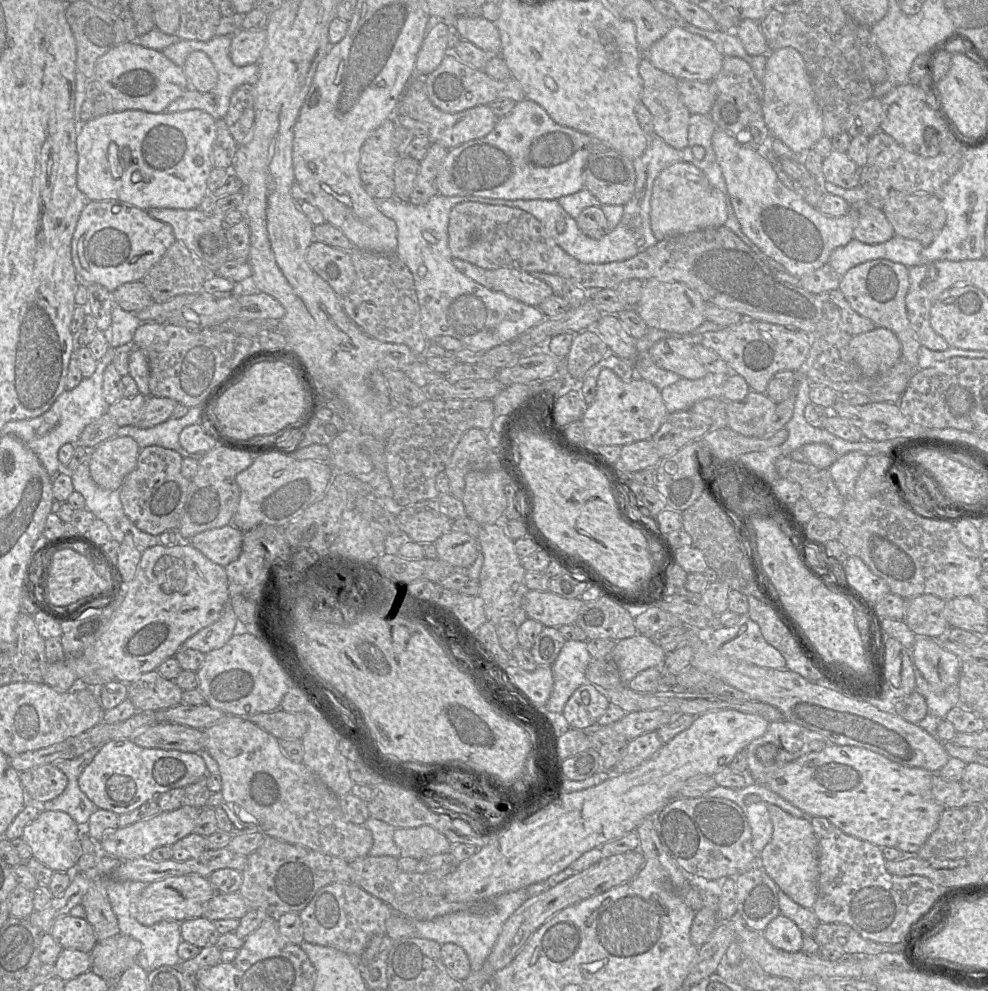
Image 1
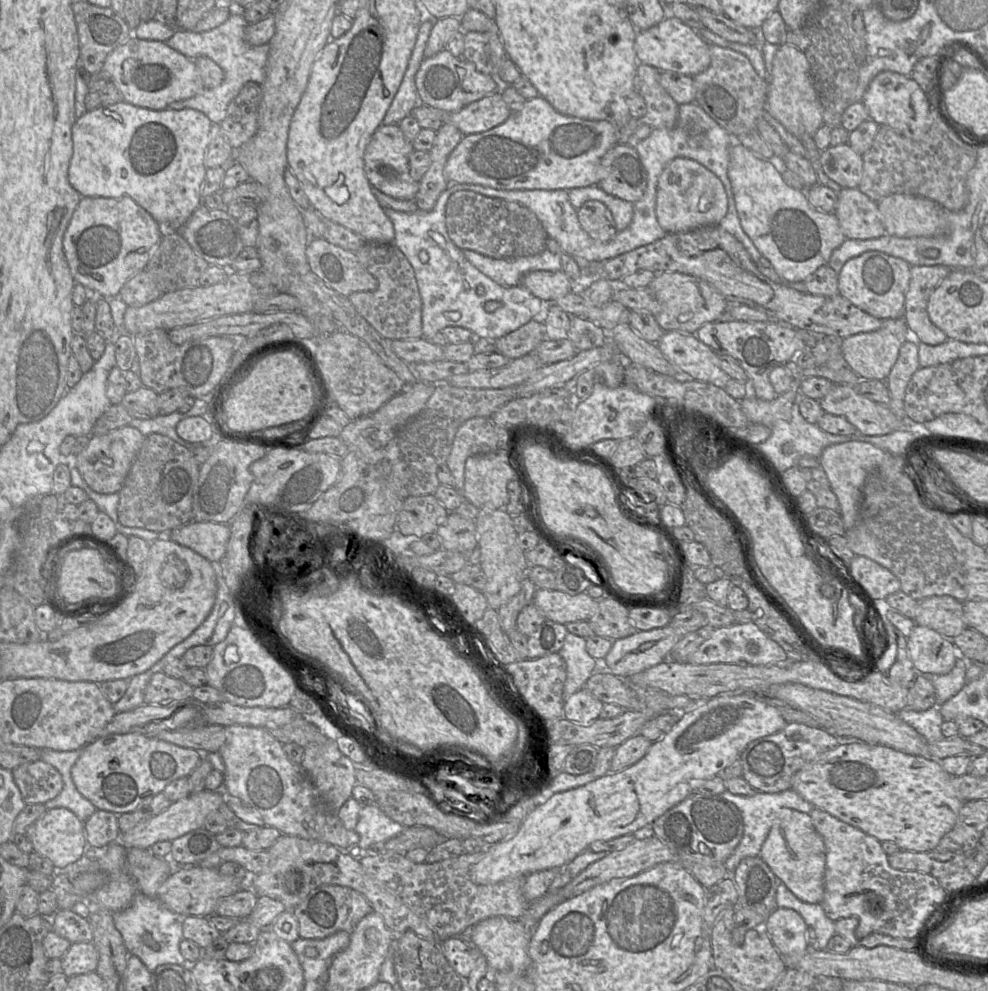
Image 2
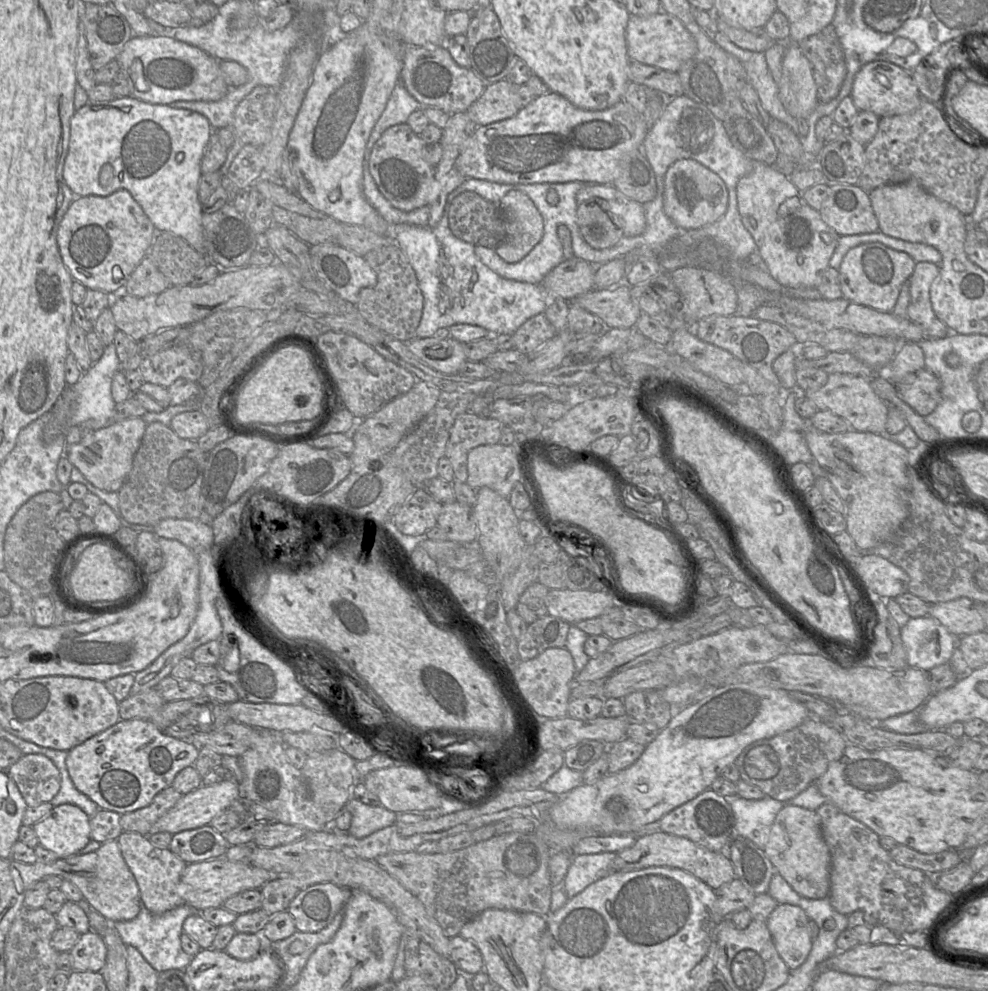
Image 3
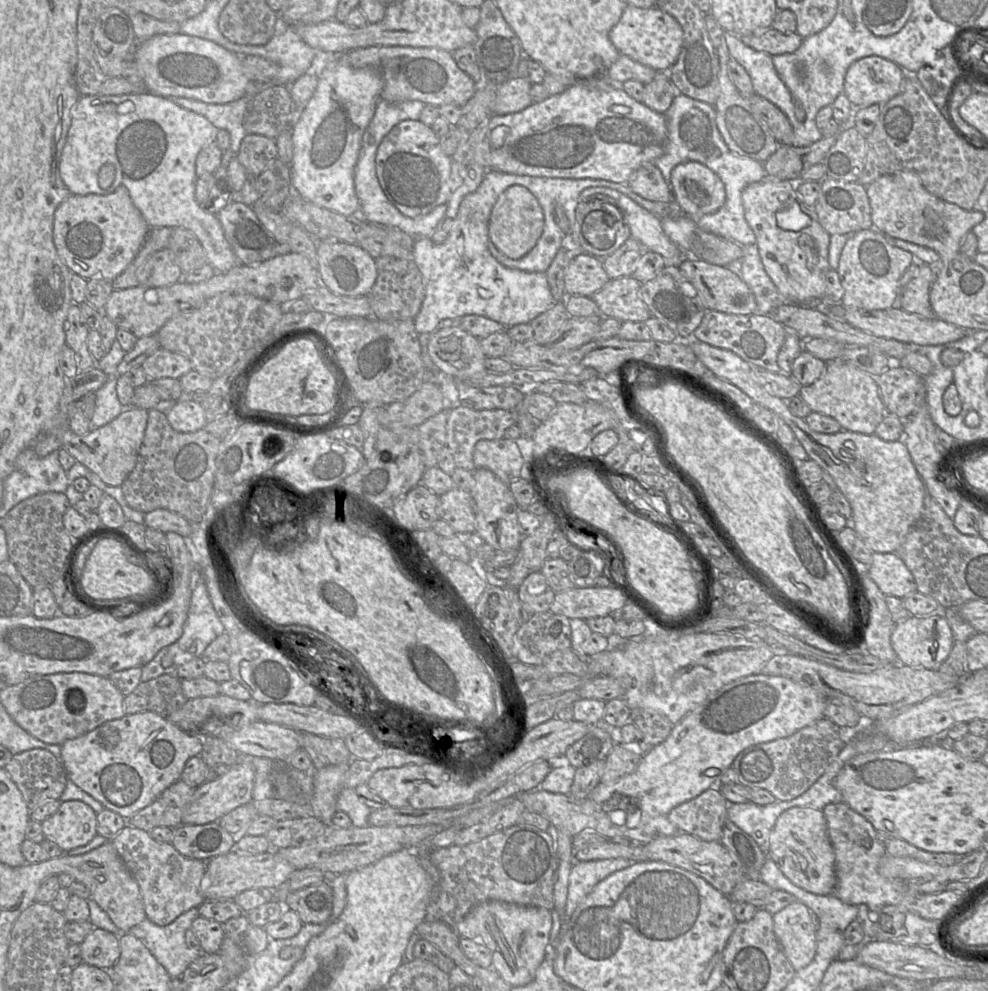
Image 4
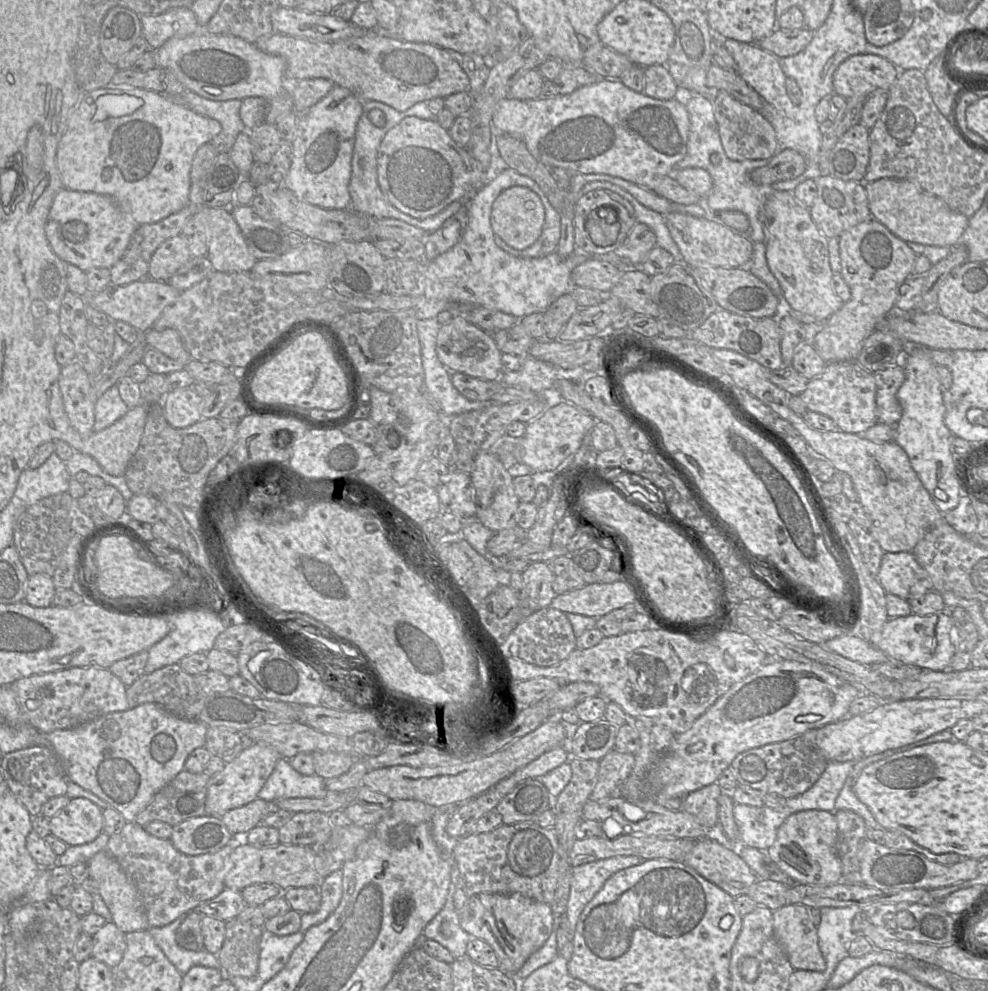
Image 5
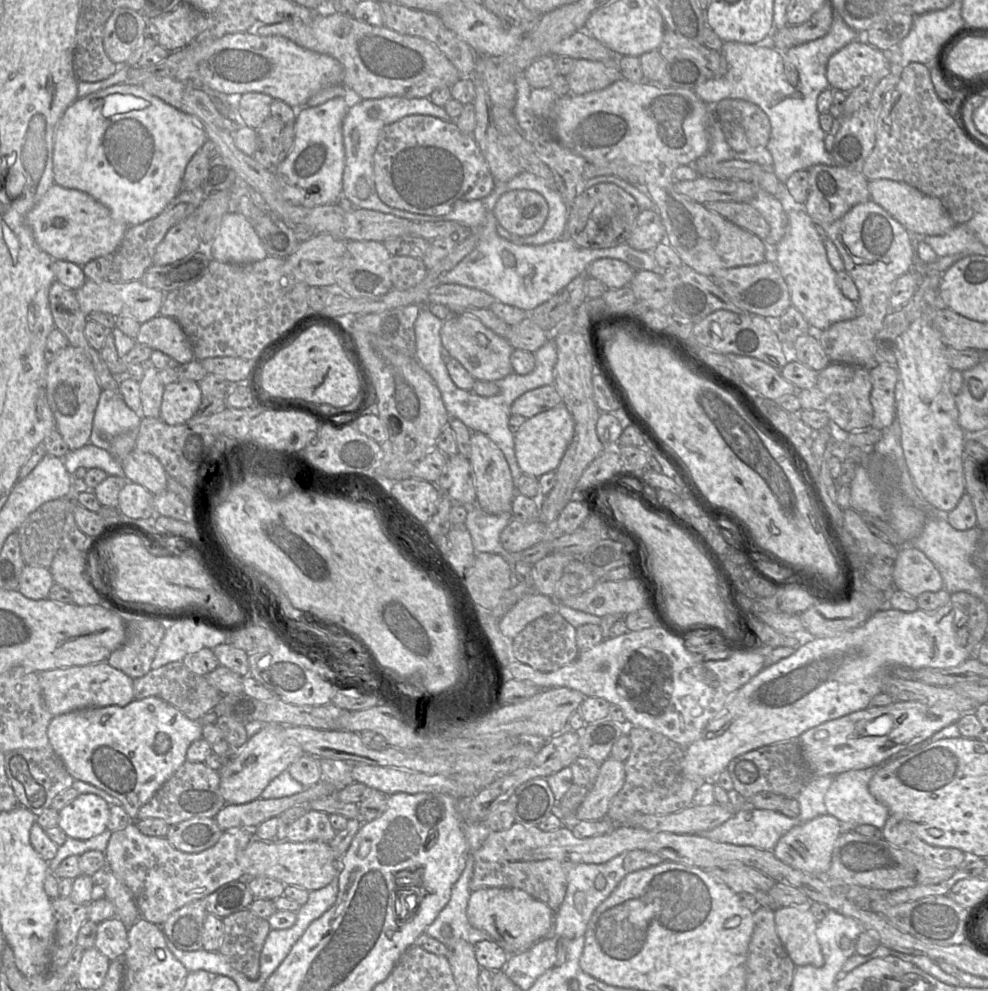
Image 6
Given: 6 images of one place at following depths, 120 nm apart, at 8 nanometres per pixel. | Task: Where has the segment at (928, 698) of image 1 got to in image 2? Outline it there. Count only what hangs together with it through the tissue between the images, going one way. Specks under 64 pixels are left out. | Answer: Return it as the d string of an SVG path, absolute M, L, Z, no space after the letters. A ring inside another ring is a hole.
M958 657L953 669L942 675L922 674L929 679L936 691L936 705L940 706L956 695L966 684L967 660Z

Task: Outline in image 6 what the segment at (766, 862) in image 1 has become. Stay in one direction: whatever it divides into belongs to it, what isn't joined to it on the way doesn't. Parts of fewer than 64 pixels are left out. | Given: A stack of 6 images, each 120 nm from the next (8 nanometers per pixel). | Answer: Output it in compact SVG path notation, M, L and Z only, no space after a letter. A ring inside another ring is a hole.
M826 813L791 828L780 837L772 851L779 860L795 869L813 876L824 876L830 868L835 843L843 831L843 824Z

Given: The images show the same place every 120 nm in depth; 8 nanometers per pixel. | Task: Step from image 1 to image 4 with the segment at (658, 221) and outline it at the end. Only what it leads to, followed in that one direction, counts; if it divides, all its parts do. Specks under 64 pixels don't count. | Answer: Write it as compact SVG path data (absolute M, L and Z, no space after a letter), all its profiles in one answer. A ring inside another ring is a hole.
M687 161L676 165L670 175L673 203L679 213L697 220L706 214L719 210L725 203L725 187L719 176L705 165Z

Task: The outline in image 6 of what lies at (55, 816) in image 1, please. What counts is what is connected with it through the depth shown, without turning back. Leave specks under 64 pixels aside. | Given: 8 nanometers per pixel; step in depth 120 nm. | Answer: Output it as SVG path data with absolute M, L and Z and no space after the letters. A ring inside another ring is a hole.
M79 794L59 810L57 826L69 838L87 840L107 829L110 805L98 795Z

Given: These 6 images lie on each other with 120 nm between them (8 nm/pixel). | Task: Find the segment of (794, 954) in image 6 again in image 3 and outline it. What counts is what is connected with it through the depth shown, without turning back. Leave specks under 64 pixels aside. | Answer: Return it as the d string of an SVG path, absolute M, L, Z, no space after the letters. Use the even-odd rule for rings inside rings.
M778 904L766 924L776 949L790 970L795 970L807 959L813 940L809 917L796 905Z

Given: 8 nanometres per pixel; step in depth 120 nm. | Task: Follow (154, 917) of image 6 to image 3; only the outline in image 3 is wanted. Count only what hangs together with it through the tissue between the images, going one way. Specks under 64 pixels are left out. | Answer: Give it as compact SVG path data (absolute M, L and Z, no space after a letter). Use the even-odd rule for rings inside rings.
M122 832L116 839L121 854L133 874L138 885L140 900L143 907L153 914L163 914L184 903L177 892L186 863L177 857L169 848L153 845L148 836L136 832Z

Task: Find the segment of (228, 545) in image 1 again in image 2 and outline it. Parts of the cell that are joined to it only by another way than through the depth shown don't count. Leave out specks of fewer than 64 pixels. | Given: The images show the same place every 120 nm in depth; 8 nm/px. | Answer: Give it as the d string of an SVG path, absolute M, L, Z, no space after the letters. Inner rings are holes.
M191 521L169 532L169 539L192 549L211 563L218 563L226 552L230 535L228 524Z

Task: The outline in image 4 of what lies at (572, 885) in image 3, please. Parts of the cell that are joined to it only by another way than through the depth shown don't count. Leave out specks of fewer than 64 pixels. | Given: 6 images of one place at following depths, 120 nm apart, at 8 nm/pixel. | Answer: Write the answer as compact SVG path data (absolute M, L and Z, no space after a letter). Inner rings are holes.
M612 858L573 863L568 885L568 896L564 918L569 918L579 903L593 888L612 873L631 866L634 861L625 858Z

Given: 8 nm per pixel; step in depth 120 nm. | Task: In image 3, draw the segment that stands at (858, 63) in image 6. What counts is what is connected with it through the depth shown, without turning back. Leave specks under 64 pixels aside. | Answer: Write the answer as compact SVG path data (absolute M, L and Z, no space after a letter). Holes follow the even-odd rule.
M881 60L862 66L854 78L850 97L859 111L872 112L880 118L912 112L920 106L922 99L908 72L891 62Z

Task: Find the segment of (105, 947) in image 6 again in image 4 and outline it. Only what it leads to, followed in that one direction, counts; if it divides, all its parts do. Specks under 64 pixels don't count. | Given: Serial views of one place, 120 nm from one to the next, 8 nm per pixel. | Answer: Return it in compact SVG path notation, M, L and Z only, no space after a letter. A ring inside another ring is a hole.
M101 928L92 931L79 944L82 962L111 970L120 957L119 935Z

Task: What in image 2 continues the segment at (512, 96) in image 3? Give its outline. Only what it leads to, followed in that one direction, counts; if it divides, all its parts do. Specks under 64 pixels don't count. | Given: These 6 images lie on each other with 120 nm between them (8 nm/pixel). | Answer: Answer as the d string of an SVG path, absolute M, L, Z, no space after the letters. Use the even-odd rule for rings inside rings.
M495 92L448 114L448 122L456 126L463 135L469 135L500 125L511 113L501 93Z

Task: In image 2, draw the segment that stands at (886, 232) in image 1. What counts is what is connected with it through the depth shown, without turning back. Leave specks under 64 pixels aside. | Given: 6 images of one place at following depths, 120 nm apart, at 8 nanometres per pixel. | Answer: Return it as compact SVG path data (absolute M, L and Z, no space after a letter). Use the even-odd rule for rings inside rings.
M842 188L833 211L847 239L875 239L886 234L877 202L858 188Z

